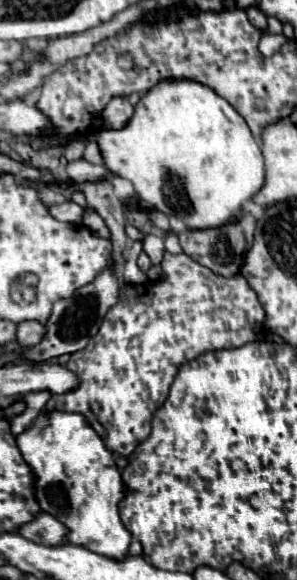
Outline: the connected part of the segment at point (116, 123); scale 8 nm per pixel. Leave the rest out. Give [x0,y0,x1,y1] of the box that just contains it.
[102,97,134,129]

